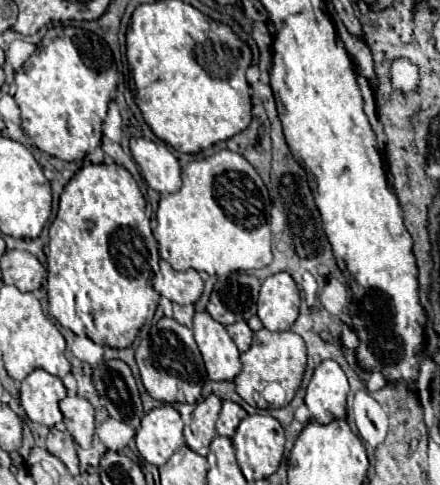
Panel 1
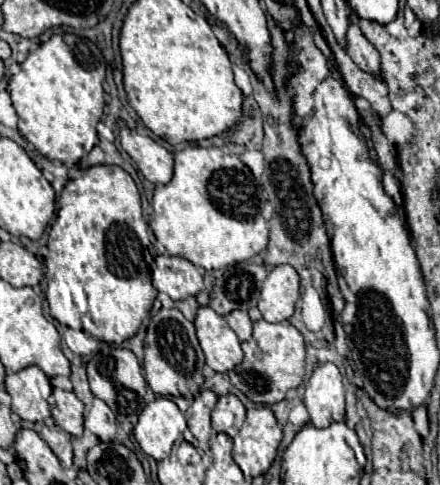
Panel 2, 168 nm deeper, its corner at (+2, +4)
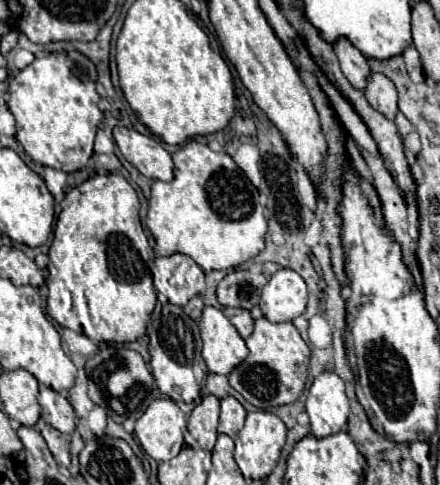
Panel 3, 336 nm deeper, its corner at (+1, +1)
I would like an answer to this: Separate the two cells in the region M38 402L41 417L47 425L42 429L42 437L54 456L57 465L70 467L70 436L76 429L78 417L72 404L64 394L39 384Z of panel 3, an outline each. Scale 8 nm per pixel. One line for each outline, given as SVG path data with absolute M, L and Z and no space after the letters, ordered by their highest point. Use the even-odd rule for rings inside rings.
M39 384L38 402L42 419L51 427L59 430L60 433L70 437L76 429L78 417L65 393L61 394L48 388L47 385Z
M50 424L42 429L42 437L46 440L56 464L60 467L70 467L70 437L60 433Z

